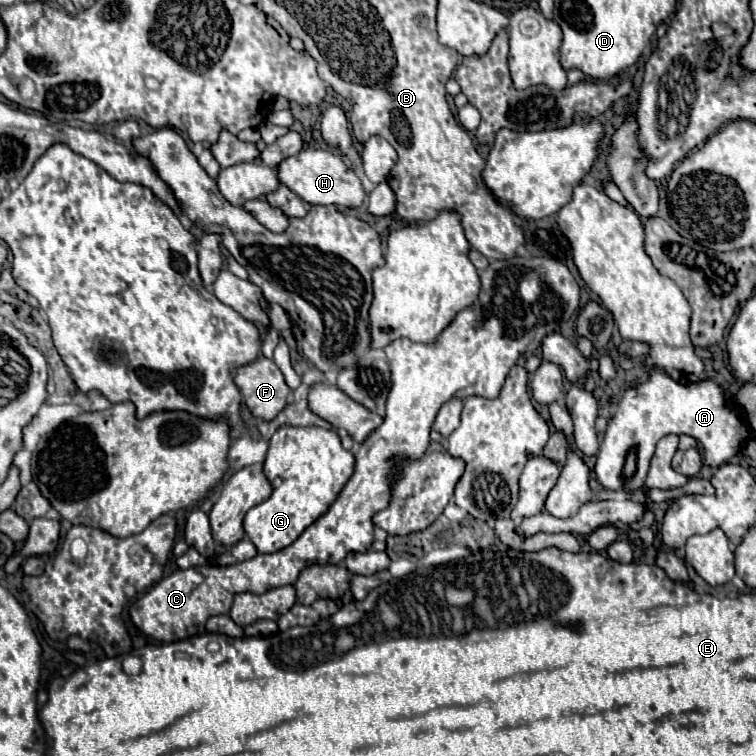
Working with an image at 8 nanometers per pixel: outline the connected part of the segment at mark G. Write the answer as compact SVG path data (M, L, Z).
M282 427L268 447L264 475L274 491L270 499L252 507L244 519L244 529L258 553L276 553L294 543L300 533L328 511L354 471L354 455L340 443L336 431L322 427Z

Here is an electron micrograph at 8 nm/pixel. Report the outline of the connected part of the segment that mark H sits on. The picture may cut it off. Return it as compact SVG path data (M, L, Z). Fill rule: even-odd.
M302 149L294 157L286 157L278 167L276 167L278 179L292 189L296 195L300 195L304 201L312 205L346 205L346 207L360 207L364 203L364 189L358 179L358 175L348 169L344 159L332 151L322 151L322 149Z

